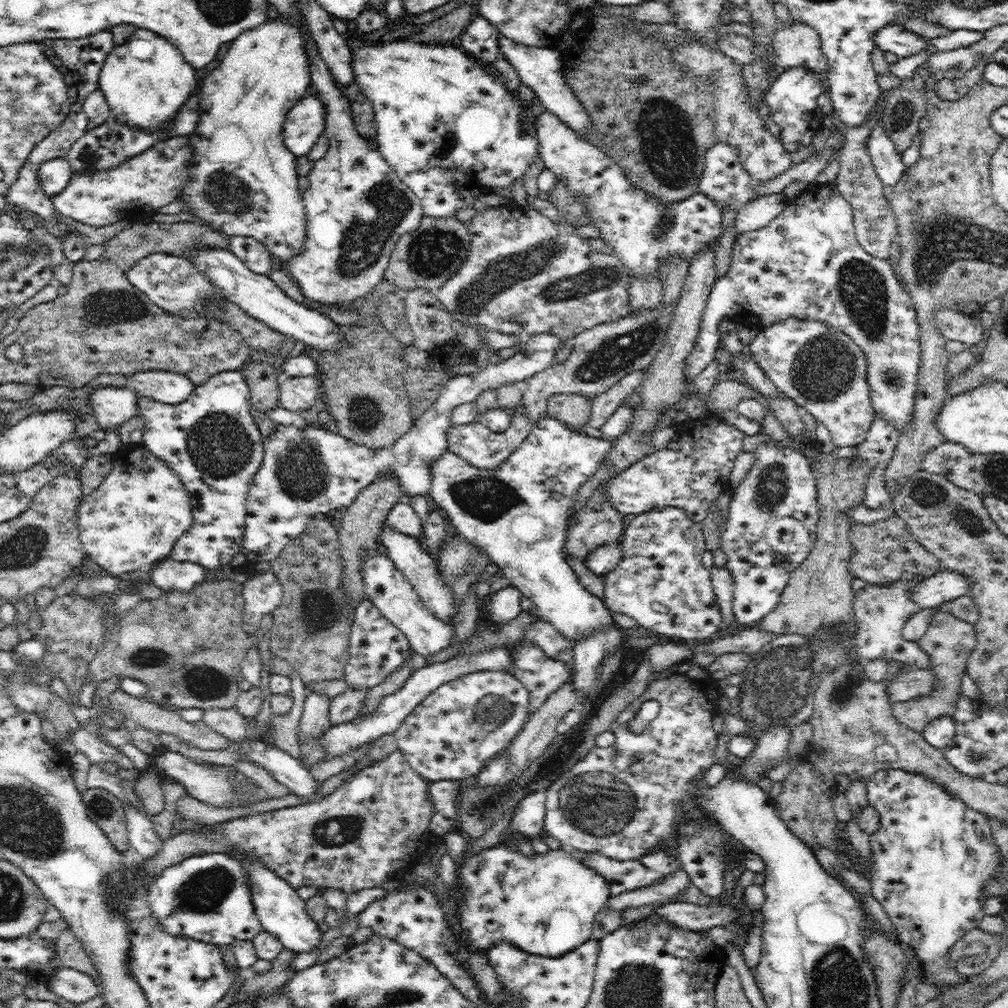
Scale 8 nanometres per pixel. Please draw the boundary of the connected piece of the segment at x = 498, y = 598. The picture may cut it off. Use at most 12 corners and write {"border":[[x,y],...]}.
{"border":[[512,585],[493,594],[486,608],[498,625],[522,612],[522,595]]}

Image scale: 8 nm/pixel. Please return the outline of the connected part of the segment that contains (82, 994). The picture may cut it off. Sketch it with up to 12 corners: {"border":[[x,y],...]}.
{"border":[[56,968],[43,980],[54,994],[78,1004],[101,993],[90,975]]}

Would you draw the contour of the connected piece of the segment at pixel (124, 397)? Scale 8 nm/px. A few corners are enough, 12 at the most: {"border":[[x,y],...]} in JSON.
{"border":[[96,388],[90,408],[100,427],[138,414],[131,388]]}

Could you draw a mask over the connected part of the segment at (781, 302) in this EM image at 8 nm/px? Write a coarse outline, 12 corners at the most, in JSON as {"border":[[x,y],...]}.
{"border":[[834,183],[739,234],[688,382],[722,318],[793,316],[867,358],[876,416],[913,422],[920,331]]}

